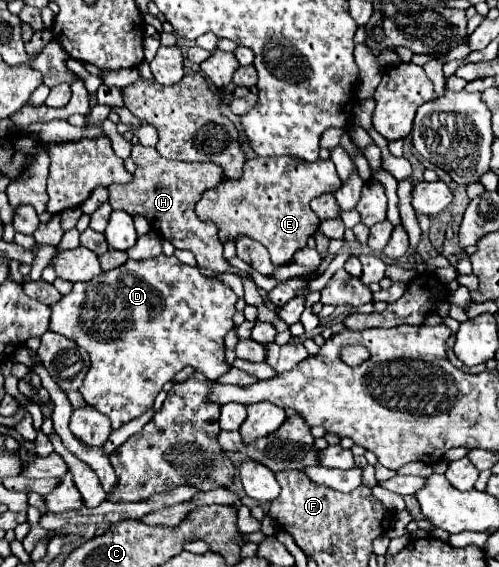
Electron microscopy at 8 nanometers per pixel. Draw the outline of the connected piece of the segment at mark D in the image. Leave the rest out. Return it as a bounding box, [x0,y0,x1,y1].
[51,254,235,428]

